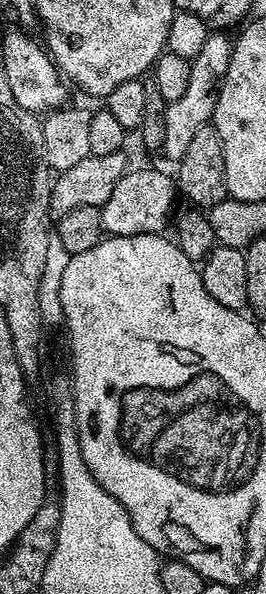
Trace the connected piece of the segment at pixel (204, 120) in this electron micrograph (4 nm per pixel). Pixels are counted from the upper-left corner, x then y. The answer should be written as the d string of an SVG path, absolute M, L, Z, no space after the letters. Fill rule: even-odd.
M211 32L203 43L203 49L199 56L195 56L191 62L191 80L187 83L187 89L179 100L168 103L163 116L163 144L160 153L165 153L173 164L180 162L183 152L191 145L191 139L199 128L210 125L213 121L213 113L217 107L217 94L221 91L221 83L227 76L227 68L231 64L234 39L228 38L228 33Z

